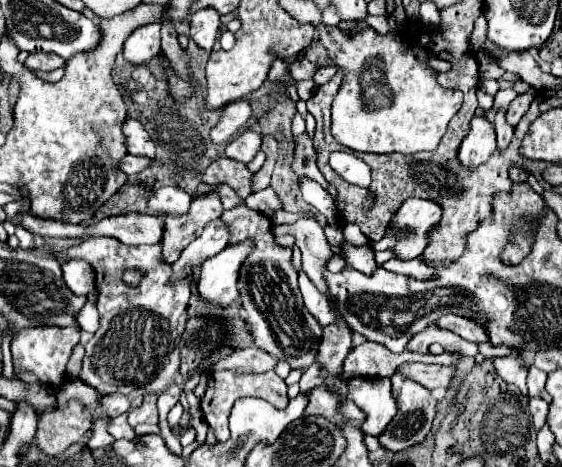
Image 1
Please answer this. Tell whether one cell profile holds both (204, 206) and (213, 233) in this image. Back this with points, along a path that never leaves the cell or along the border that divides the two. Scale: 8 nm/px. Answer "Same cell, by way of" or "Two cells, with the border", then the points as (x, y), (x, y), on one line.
Two cells, with the border (172, 265), (178, 260), (182, 250), (198, 238), (210, 222), (221, 217)

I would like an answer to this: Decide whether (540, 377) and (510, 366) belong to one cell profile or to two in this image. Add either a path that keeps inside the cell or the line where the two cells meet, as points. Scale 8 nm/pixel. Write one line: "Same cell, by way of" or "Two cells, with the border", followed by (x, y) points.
Two cells, with the border (530, 362), (529, 364), (526, 364), (528, 371), (527, 386), (530, 397)

